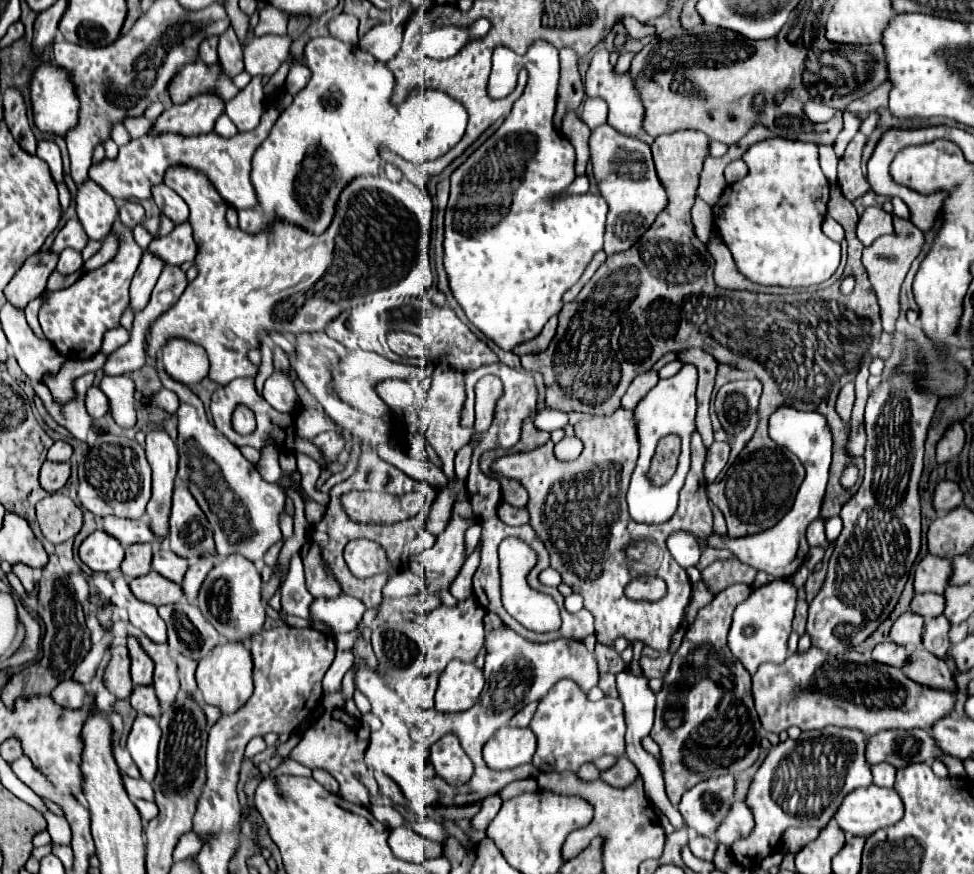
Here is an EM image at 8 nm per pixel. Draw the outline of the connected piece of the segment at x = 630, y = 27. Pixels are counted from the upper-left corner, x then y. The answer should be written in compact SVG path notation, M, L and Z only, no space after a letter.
M631 16L623 18L623 26L625 26L627 34L629 34L631 38L637 38L637 40L653 34L653 26L651 26L651 24L641 24L639 20L635 20L635 18L631 18Z

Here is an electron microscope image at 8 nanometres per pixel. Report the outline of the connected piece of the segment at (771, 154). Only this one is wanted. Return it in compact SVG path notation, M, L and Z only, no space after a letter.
M767 138L753 144L743 154L743 162L749 166L749 174L743 180L727 186L725 194L713 208L715 222L719 222L717 212L723 206L723 228L719 228L719 236L729 246L741 274L757 284L791 288L805 288L831 278L839 266L841 246L821 232L821 222L825 218L829 200L829 182L819 168L817 146L799 140Z

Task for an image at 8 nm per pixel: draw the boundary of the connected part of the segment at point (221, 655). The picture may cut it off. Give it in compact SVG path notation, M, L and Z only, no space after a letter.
M225 642L217 644L211 654L199 662L195 678L197 686L205 698L207 704L219 706L223 714L235 712L235 708L243 706L247 698L253 692L253 662L251 662L251 652L245 644L235 644L235 642Z

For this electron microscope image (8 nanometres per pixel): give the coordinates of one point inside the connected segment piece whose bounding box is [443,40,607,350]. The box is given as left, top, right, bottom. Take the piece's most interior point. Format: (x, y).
(515, 241)

